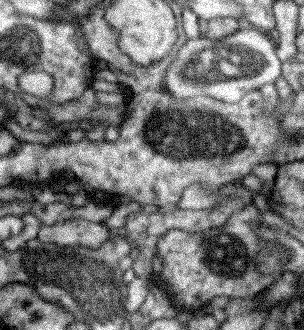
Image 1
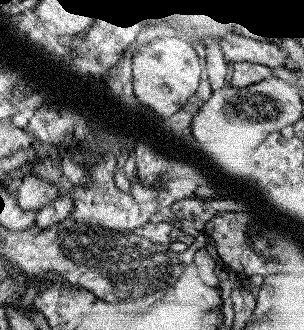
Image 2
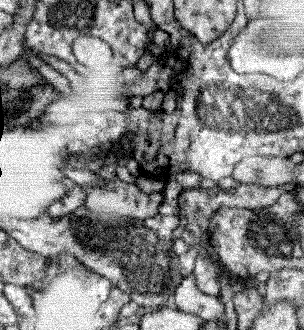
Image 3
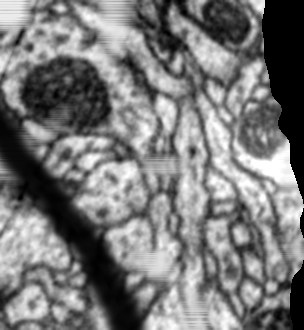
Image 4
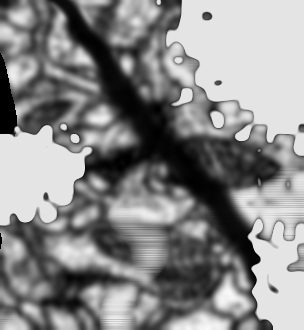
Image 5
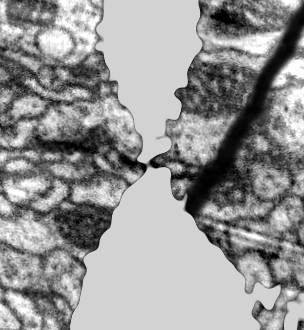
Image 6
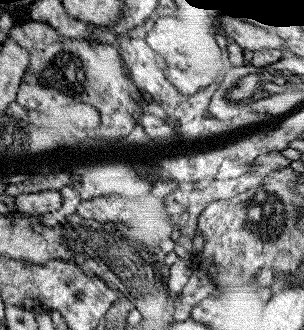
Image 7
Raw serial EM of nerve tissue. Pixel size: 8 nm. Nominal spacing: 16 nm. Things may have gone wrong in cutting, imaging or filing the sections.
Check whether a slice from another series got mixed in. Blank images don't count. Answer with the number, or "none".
4

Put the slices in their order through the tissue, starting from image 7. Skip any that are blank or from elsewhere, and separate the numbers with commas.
7, 1, 6, 3, 2, 5

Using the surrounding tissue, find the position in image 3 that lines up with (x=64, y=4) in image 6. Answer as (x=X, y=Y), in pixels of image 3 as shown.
(x=106, y=15)

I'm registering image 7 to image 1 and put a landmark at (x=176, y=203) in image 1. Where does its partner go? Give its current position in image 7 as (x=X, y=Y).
(x=214, y=175)

